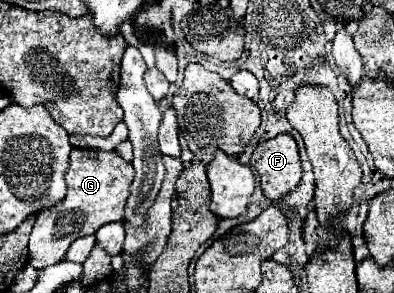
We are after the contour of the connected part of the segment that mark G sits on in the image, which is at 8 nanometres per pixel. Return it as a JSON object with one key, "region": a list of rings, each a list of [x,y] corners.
{"region":[[[72,149],[70,169],[66,173],[68,193],[48,211],[36,215],[34,229],[28,243],[28,263],[36,269],[44,269],[64,259],[70,243],[82,235],[94,235],[98,227],[120,221],[124,215],[124,203],[128,197],[128,187],[134,179],[134,167],[124,161],[116,151],[98,149]]]}

